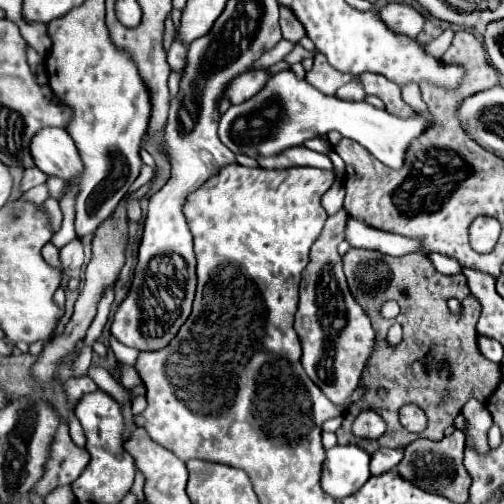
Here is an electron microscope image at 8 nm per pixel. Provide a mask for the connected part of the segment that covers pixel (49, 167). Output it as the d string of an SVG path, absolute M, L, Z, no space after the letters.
M61 127L41 129L31 141L31 155L45 175L65 179L65 183L83 171L75 143Z

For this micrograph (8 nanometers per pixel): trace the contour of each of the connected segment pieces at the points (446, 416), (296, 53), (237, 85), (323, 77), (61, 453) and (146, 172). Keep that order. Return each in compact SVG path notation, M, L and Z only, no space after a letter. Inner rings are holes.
M349 249L343 255L345 275L349 289L357 303L367 311L377 331L377 349L363 371L363 385L367 385L367 395L357 403L343 419L337 439L341 445L355 443L367 453L375 453L379 447L405 447L411 441L423 439L443 439L443 429L453 425L453 419L461 413L461 407L469 397L487 401L487 397L497 389L501 379L501 369L497 363L483 357L477 345L477 319L481 315L481 303L471 295L463 275L443 275L431 265L427 255L411 253L405 257L389 257L379 251ZM447 297L455 297L461 303L459 313L451 313L447 307ZM385 301L397 301L401 313L395 319L383 319L381 307ZM393 323L403 327L403 339L399 345L389 345L385 341L387 331ZM433 363L441 363L439 371ZM377 387L385 389L385 397L375 393ZM441 393L449 393L449 401L441 405ZM405 403L417 403L429 419L423 433L411 433L399 423L399 409ZM371 409L383 417L387 431L379 439L361 439L351 431L353 419L363 411Z
M295 45L293 47L293 51L283 59L285 63L289 63L289 65L293 65L293 63L301 63L305 57L313 57L315 53L311 53L311 51L305 51L301 45Z
M265 69L261 71L245 71L243 75L239 75L237 79L231 81L229 89L225 91L225 97L231 99L233 105L247 101L249 97L253 97L253 93L259 93L259 89L265 85L265 81L269 79L269 73Z
M323 53L315 55L315 63L313 69L307 73L307 79L311 81L311 85L315 85L321 93L325 95L335 95L335 91L339 87L343 87L347 81L351 81L353 77L347 73L341 73L337 69L333 69L327 61L327 57Z
M61 421L57 435L51 443L51 457L45 465L45 475L43 479L33 487L35 493L39 493L41 497L45 497L49 491L53 491L59 485L69 485L73 483L83 469L89 463L89 453L87 449L79 449L71 437L69 437L69 429L67 425Z
M143 165L141 175L139 175L139 177L137 177L137 181L135 181L135 187L133 187L133 189L129 189L129 193L127 193L127 195L135 193L135 191L137 191L137 189L141 189L143 185L147 185L147 183L153 179L153 175L155 175L155 169L153 169L153 167L149 167L149 165Z

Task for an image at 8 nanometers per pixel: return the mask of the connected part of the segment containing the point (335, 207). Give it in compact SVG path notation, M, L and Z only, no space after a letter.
M335 181L333 187L323 195L321 203L327 209L327 213L333 215L343 207L343 197L345 197L345 185L343 185L343 181Z

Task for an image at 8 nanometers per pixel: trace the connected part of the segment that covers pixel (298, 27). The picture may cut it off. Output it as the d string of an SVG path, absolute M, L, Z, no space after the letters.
M280 5L280 28L284 39L293 43L298 43L303 37L306 36L305 27L297 21L297 17L285 9L285 5Z

